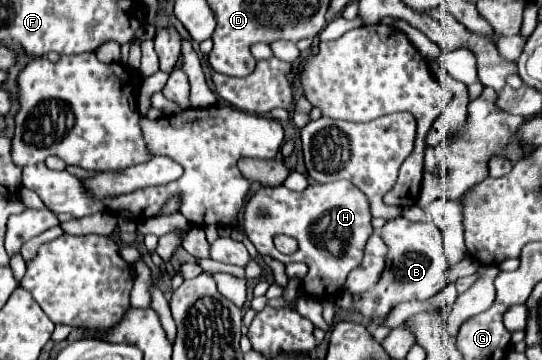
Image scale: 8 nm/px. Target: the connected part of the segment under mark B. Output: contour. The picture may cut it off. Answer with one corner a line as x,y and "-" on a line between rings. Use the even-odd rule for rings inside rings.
395,217
383,225
381,237
389,249
387,251
389,267
383,271
381,281
373,289
361,293
361,301
353,301
351,293
343,293
341,301
337,301
337,305
341,309
355,309
365,317
385,317
389,313
389,309
395,307
397,303
411,301
413,297
419,301
425,301
425,299
437,295
439,291
443,291
449,283
457,281
459,277
473,275
479,267
479,263
473,257
465,257
457,265
443,267
443,261
445,261
443,237
441,237
441,231
437,229
437,225
433,225
429,221
415,223
405,217

